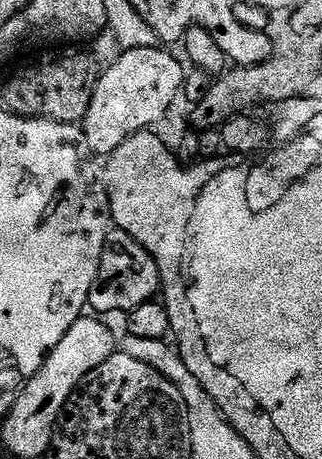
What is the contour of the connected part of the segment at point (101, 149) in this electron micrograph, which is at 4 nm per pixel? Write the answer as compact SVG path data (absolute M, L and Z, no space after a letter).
M166 48L128 49L120 52L120 57L100 72L89 111L81 122L92 154L111 154L125 143L125 139L150 130L163 116L167 117L172 112L178 93L183 89L184 62L179 62L163 49Z

